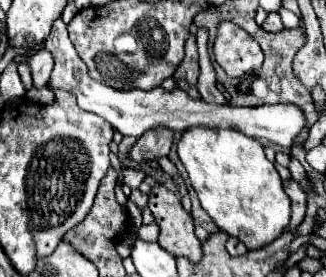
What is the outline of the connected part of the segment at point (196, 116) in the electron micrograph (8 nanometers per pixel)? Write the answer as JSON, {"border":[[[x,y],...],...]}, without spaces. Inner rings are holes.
{"border":[[[58,18],[54,22],[52,32],[46,38],[44,46],[54,56],[54,70],[52,70],[52,76],[48,82],[50,88],[52,90],[60,88],[60,90],[72,92],[82,110],[102,116],[114,128],[118,128],[124,136],[140,138],[148,128],[152,128],[156,124],[168,126],[176,132],[188,130],[192,126],[206,126],[206,128],[232,128],[250,138],[268,140],[268,142],[280,144],[284,148],[290,148],[294,138],[304,128],[304,114],[298,112],[296,106],[274,104],[274,106],[258,106],[258,108],[234,108],[230,104],[220,106],[220,104],[208,104],[202,100],[192,100],[192,98],[188,98],[188,94],[182,94],[182,90],[166,92],[160,86],[154,90],[148,90],[148,92],[146,90],[116,90],[112,86],[96,82],[90,78],[88,68],[84,66],[82,58],[74,50],[72,42],[66,34],[66,24],[62,22],[62,18]]]}

